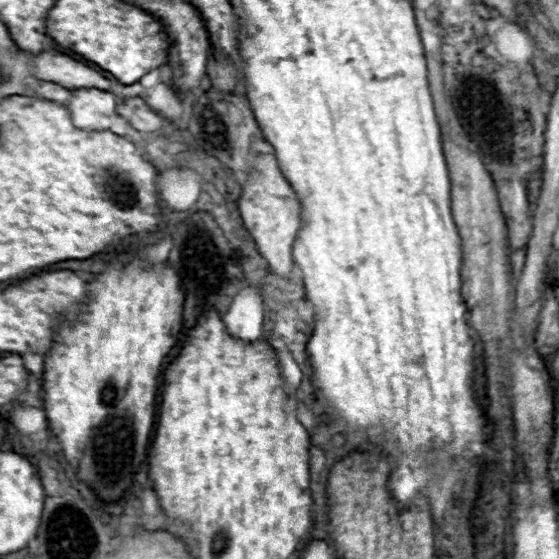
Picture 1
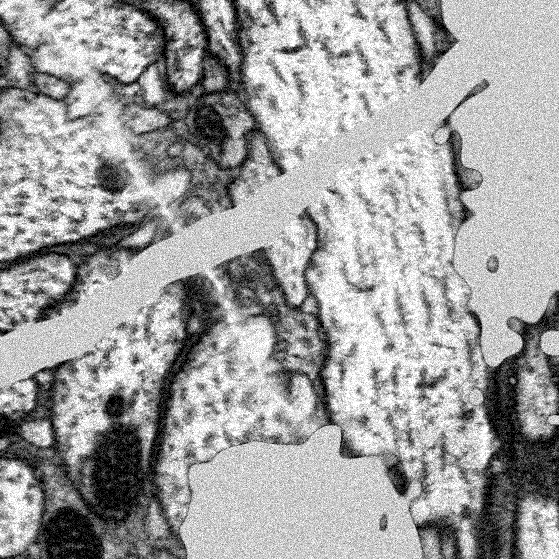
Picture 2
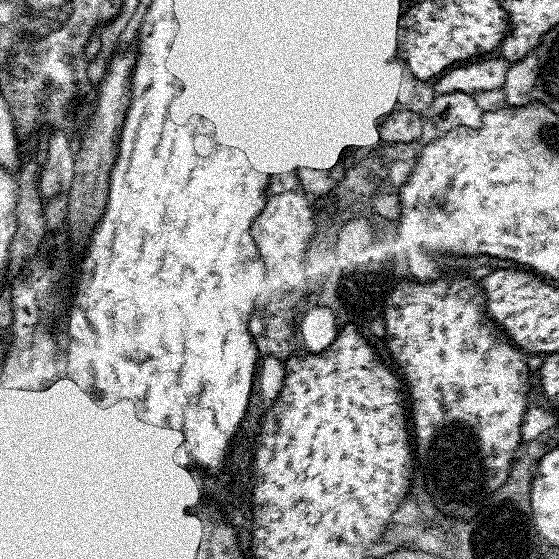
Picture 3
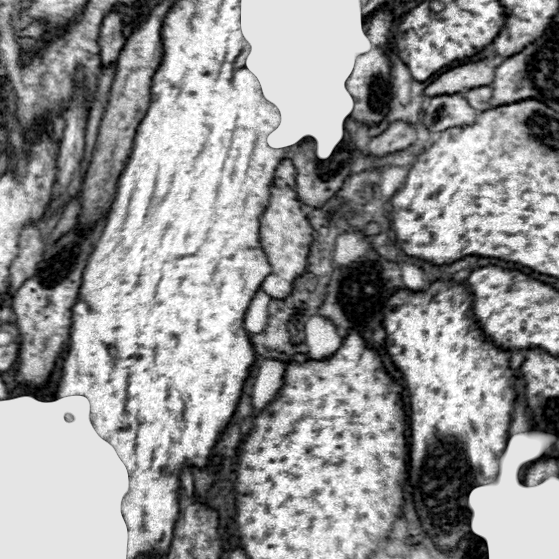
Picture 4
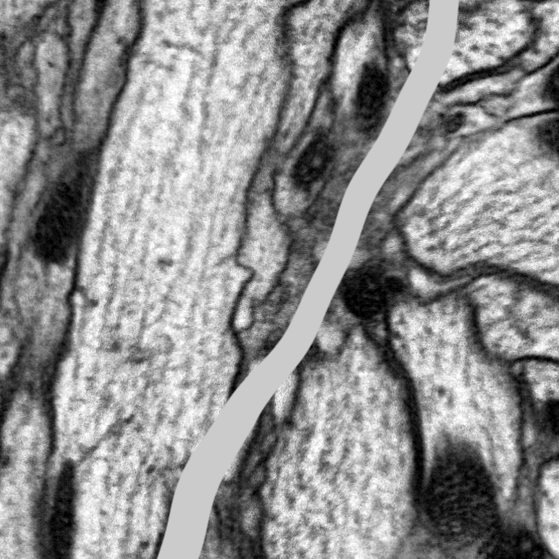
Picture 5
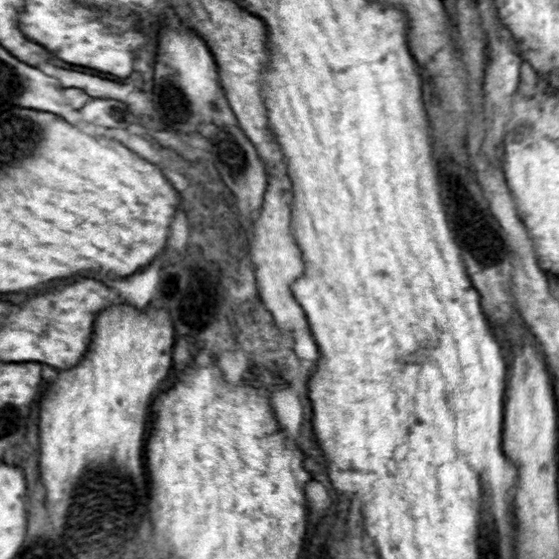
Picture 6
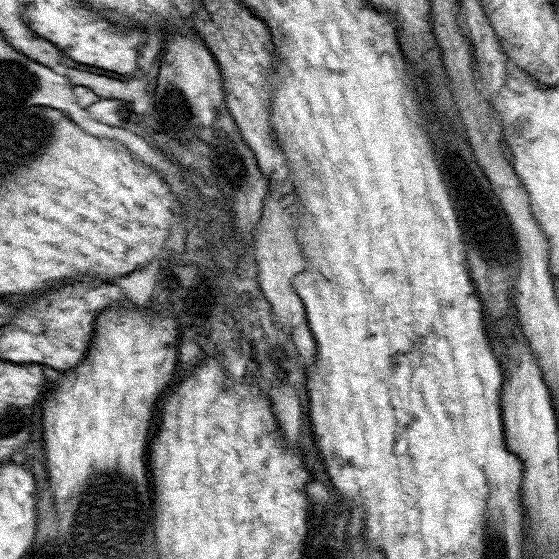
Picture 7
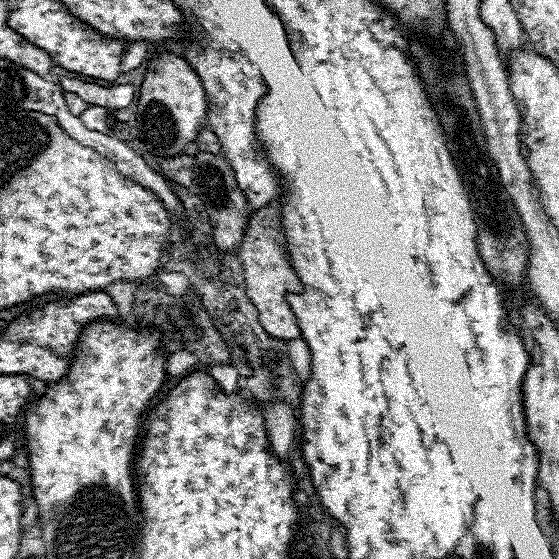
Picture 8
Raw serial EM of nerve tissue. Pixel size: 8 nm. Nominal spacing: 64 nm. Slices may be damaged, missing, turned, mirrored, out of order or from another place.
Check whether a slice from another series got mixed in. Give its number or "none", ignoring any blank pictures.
none

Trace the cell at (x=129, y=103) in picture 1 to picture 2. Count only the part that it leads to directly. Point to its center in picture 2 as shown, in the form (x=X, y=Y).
(x=146, y=120)

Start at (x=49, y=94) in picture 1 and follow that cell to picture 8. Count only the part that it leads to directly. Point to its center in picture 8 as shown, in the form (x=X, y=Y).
(x=75, y=105)

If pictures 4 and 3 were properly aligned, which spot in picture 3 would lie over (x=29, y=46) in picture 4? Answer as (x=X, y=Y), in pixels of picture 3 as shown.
(x=11, y=59)

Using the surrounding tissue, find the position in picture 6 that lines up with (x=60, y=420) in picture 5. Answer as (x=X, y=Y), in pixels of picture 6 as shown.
(x=494, y=410)

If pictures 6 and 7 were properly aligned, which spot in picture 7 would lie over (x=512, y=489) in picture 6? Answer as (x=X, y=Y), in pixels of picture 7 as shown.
(x=517, y=479)

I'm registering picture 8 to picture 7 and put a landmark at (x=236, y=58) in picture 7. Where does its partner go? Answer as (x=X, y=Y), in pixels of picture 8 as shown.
(x=216, y=69)

